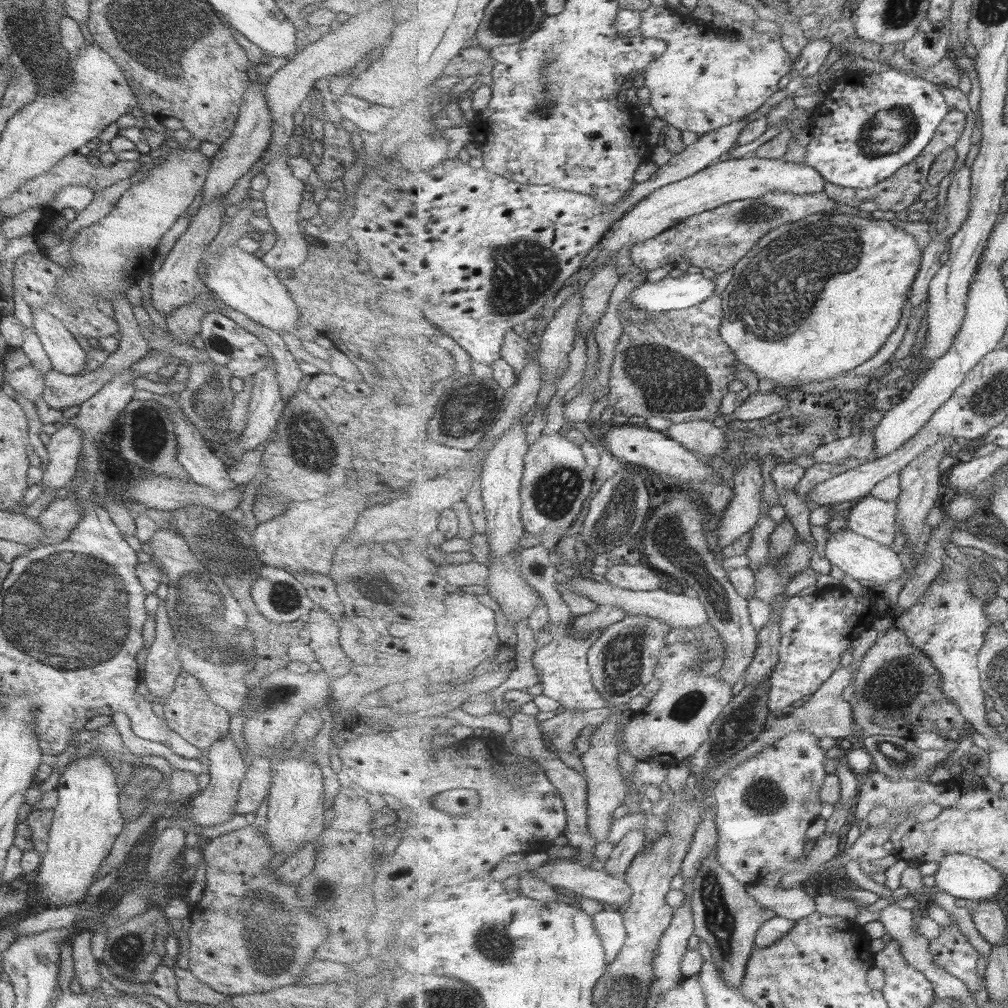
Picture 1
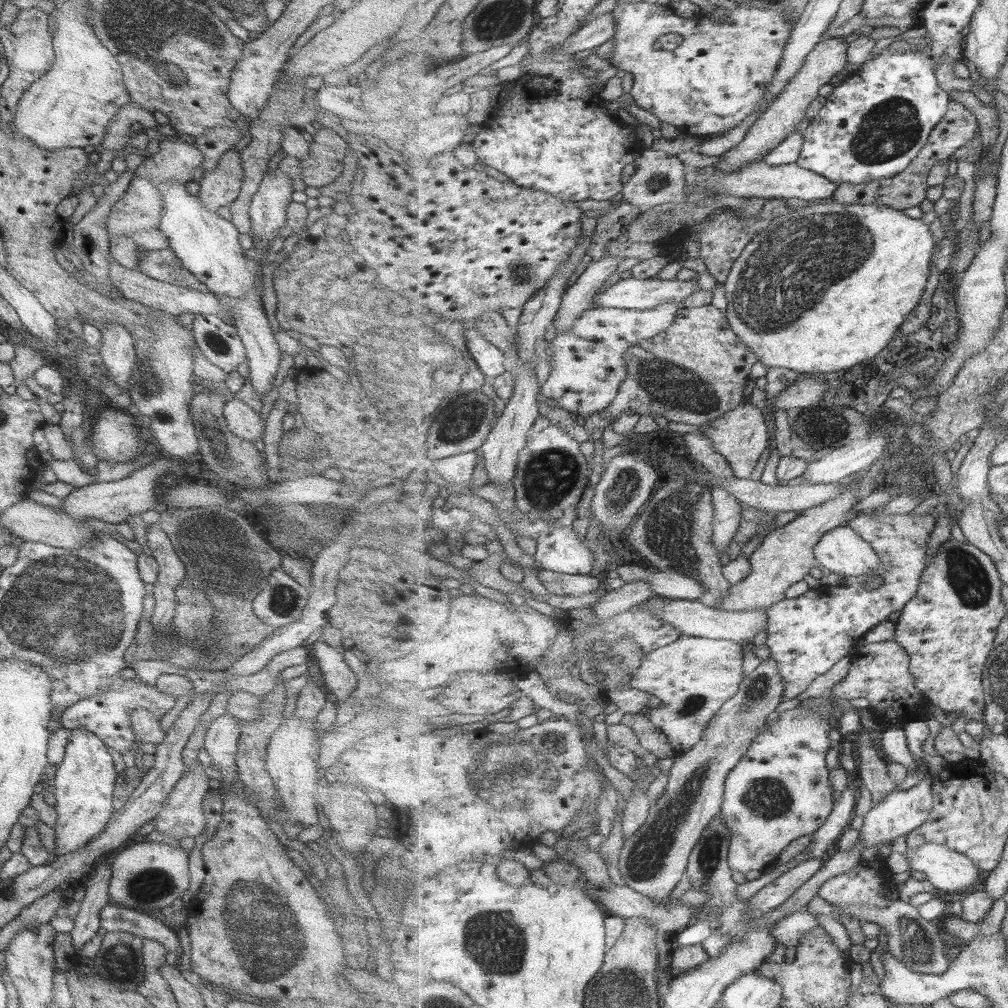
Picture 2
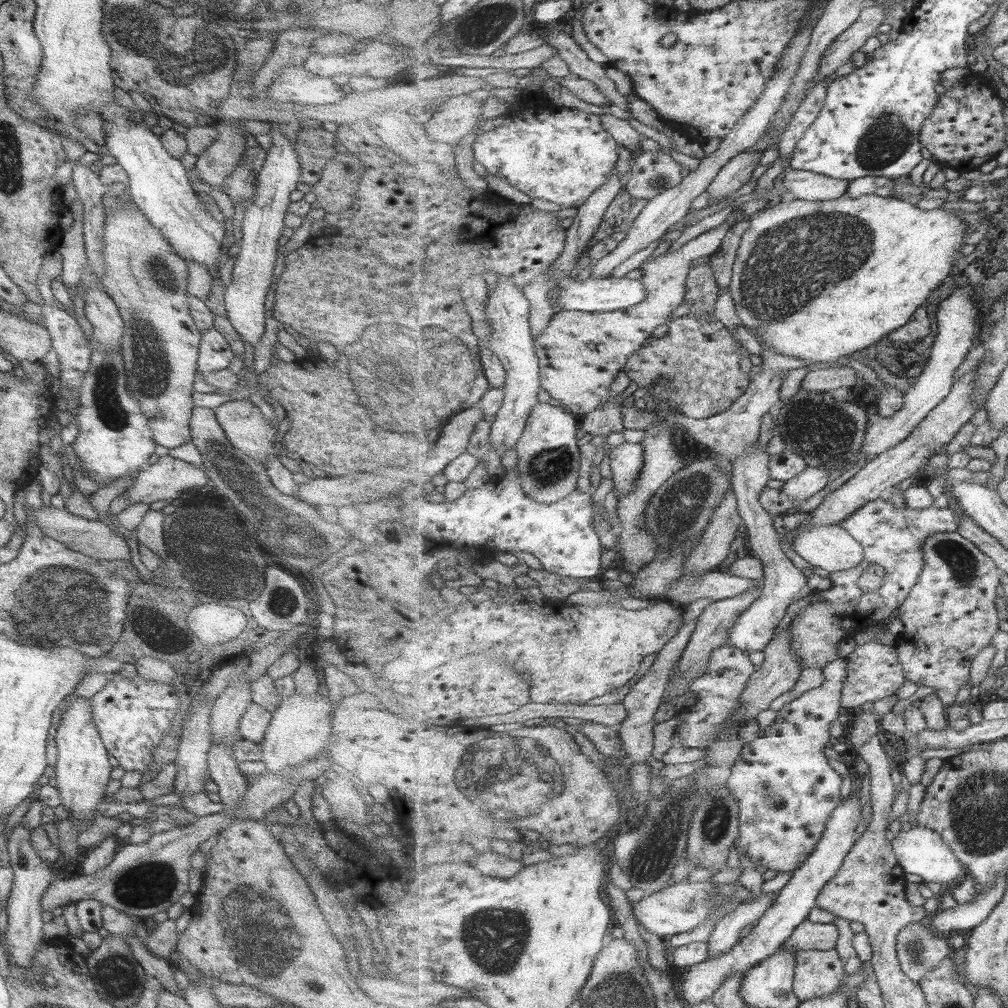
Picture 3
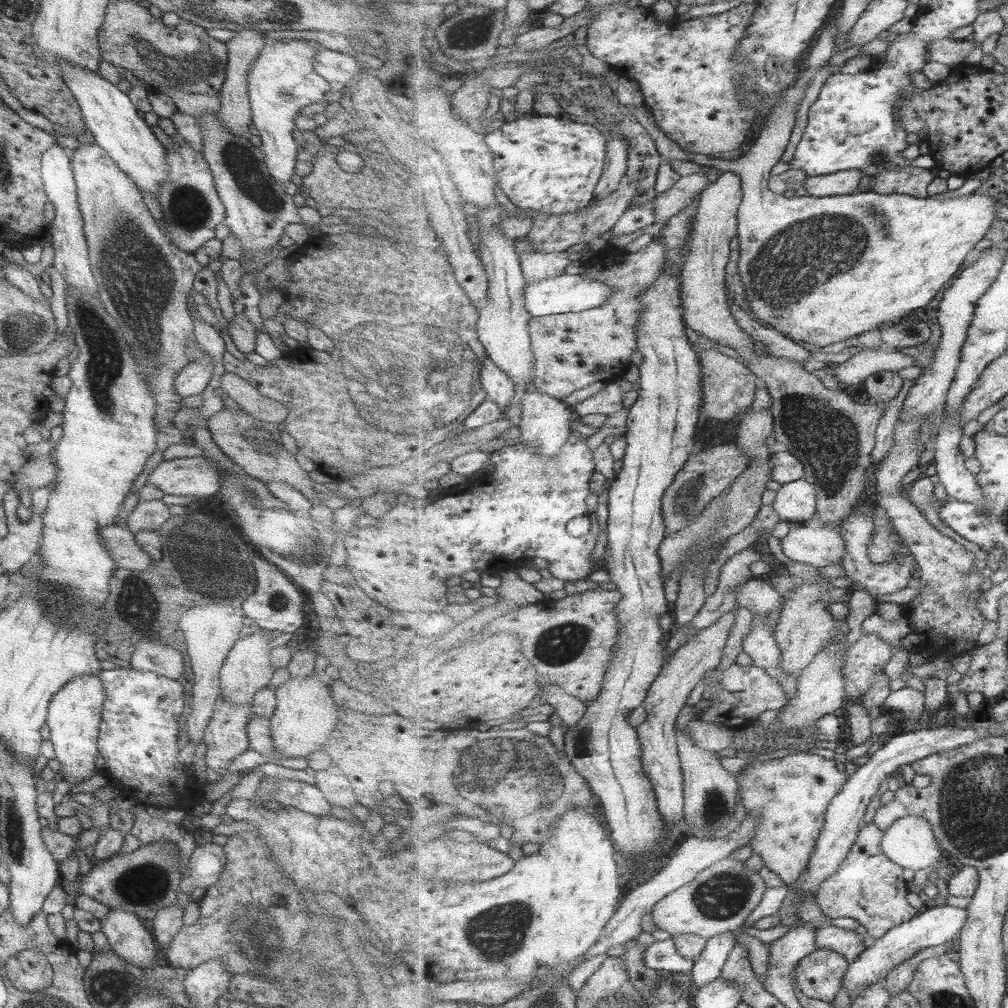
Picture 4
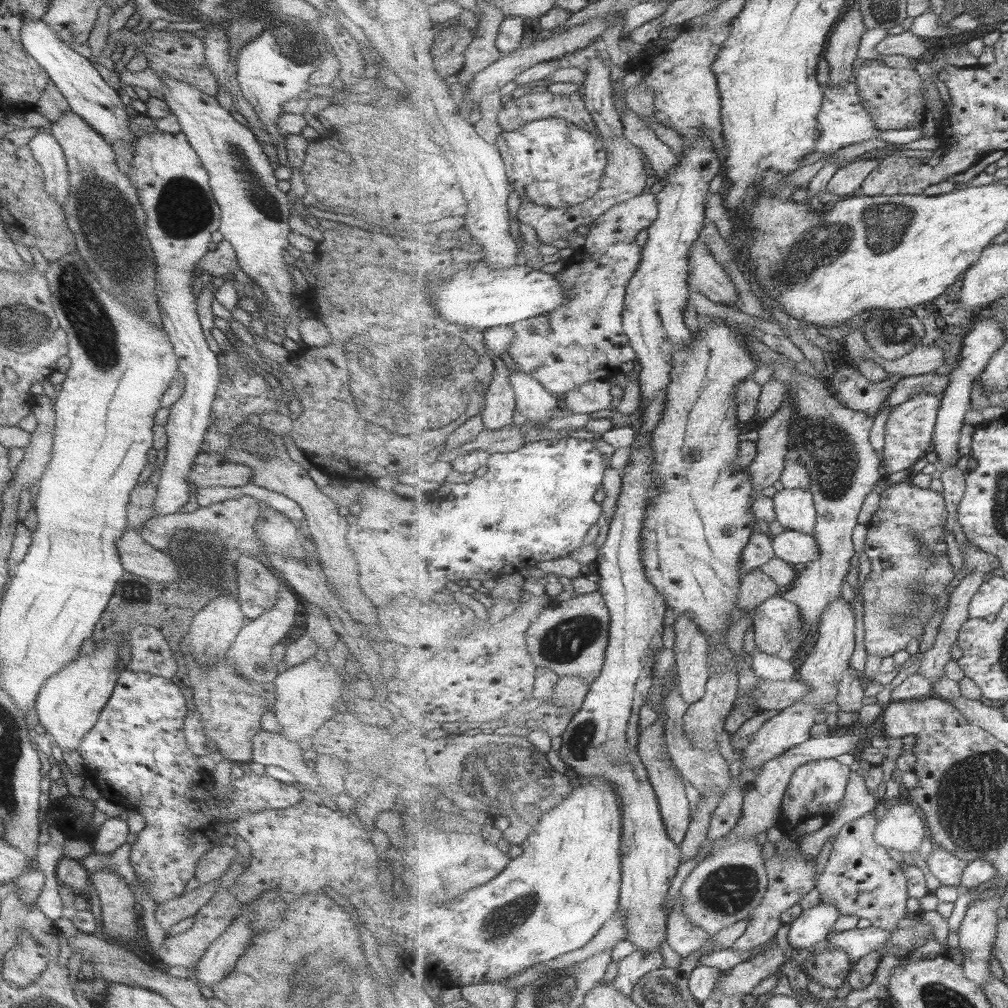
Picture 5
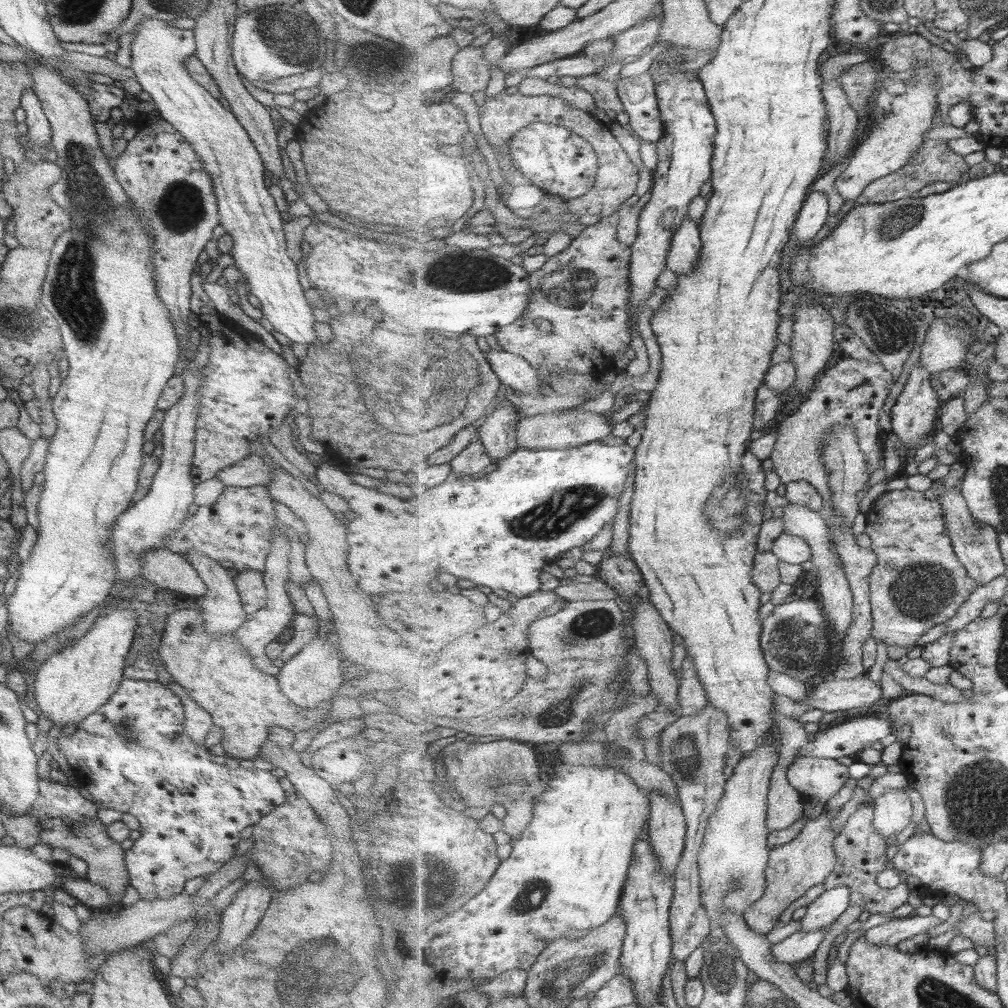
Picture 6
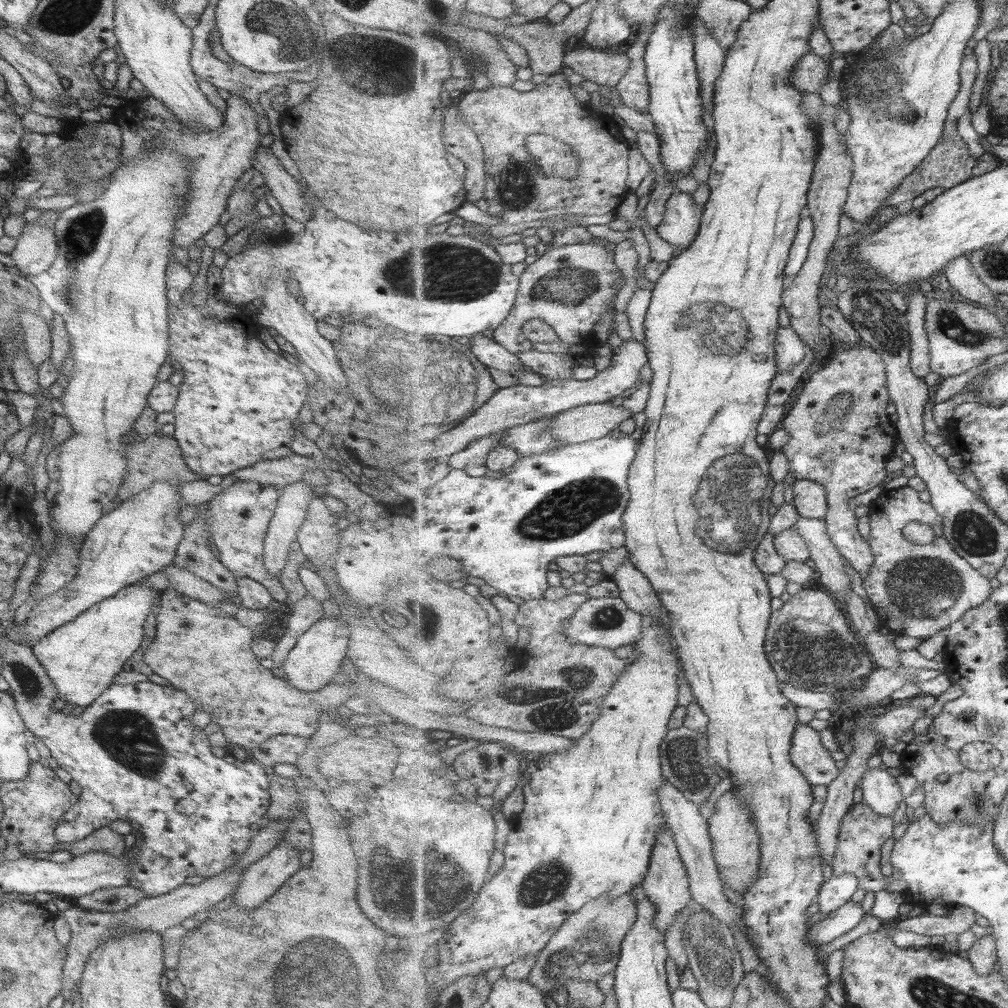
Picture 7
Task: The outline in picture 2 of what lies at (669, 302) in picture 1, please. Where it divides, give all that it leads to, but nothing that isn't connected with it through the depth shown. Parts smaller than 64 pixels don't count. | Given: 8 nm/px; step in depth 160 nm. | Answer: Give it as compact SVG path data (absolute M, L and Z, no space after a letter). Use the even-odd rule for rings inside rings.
M627 275L626 278L621 278L608 289L597 293L594 303L597 307L603 307L605 310L655 310L656 307L662 306L666 302L678 302L678 305L683 307L685 300L691 296L691 293L697 292L699 289L697 281L684 281L677 278L669 280L639 279Z

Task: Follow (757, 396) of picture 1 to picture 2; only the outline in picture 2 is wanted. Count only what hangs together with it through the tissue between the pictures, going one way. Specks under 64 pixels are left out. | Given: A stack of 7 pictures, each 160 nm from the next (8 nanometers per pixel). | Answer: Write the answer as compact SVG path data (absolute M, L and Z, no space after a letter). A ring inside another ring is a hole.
M799 376L795 383L780 392L779 395L772 399L768 405L766 401L764 401L763 405L768 406L775 411L784 409L792 414L793 412L813 407L821 400L821 397L823 397L823 393L827 390L827 388L827 382L821 382L821 380L819 380L819 378L815 378L815 376Z

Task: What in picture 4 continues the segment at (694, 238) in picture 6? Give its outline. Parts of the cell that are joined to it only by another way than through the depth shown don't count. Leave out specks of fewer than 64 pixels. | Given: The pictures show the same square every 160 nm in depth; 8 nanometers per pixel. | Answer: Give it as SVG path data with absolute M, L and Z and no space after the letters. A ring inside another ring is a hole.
M733 292L728 293L728 301L734 317L747 334L753 336L756 342L764 344L765 351L768 354L782 356L801 365L812 358L811 351L806 350L803 346L799 346L793 339L786 337L777 329L769 329L767 326L759 324L757 320L753 320L751 314L745 312L742 304L735 303L735 300L731 297L732 294Z

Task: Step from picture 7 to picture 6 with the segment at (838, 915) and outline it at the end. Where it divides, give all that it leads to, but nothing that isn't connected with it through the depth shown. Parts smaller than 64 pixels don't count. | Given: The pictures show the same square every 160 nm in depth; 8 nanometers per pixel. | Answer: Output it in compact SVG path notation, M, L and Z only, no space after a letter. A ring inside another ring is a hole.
M831 927L820 928L813 932L799 930L782 941L773 944L773 956L779 962L789 963L790 965L795 962L801 963L806 958L813 957L813 952L819 950L824 936L827 934L827 931L830 931Z

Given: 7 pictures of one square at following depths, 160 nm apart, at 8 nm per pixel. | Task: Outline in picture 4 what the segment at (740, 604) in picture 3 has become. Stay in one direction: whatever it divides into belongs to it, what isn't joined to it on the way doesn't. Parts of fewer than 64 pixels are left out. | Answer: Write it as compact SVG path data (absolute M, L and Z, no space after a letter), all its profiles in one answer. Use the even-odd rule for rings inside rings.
M737 609L723 614L713 626L701 629L693 640L687 641L687 644L673 652L671 661L655 679L648 690L648 697L644 700L643 706L648 711L649 718L638 727L639 741L643 749L643 772L646 772L647 778L651 781L659 810L669 824L685 823L685 784L682 759L678 751L677 718L695 686L705 678L707 672L715 672L721 665L727 639L731 635L735 621L737 621Z

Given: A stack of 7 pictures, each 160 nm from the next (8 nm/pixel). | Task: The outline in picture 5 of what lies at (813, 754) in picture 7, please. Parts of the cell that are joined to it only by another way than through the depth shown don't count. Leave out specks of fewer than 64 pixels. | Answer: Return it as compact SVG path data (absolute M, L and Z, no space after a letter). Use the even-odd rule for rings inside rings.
M835 759L814 760L800 766L794 773L789 785L785 791L782 802L782 818L784 822L779 823L784 837L776 842L776 853L778 854L796 854L800 852L802 846L800 842L808 833L817 832L825 828L831 817L839 810L847 782L851 774L851 768L848 765L840 764Z

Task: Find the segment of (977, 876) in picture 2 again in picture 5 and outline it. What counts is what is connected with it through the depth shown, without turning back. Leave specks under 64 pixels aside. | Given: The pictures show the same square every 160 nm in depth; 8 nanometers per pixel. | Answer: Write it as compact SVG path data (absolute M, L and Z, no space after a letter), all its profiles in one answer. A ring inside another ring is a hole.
M893 801L886 817L878 821L874 837L885 848L911 855L916 848L921 849L925 832L927 820L916 804Z

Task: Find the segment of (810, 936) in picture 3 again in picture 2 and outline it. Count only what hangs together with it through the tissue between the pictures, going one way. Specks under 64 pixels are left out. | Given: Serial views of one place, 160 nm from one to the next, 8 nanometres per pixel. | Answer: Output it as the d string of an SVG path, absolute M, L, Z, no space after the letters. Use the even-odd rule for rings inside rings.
M803 910L778 921L772 928L772 936L774 936L777 944L783 944L793 950L799 944L799 941L802 941L806 932L817 927L822 926L820 926L816 916Z

